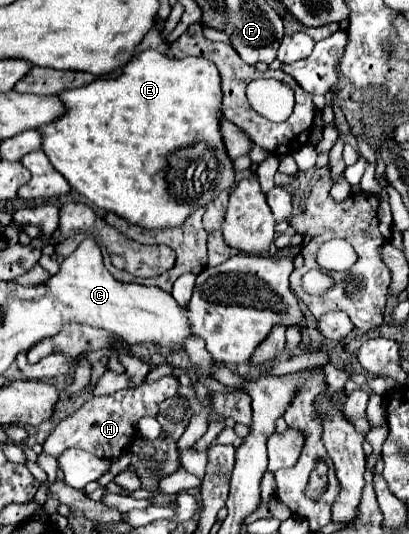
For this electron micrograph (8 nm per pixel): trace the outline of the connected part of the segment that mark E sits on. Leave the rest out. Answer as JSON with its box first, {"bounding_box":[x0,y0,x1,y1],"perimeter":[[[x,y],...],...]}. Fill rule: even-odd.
{"bounding_box":[37,51,235,229],"perimeter":[[[141,51],[133,55],[133,59],[123,67],[123,73],[115,79],[95,79],[93,83],[85,87],[77,87],[73,91],[61,91],[57,93],[61,103],[65,105],[65,113],[55,119],[53,123],[37,129],[43,137],[41,149],[49,157],[51,165],[67,179],[71,189],[75,189],[79,195],[83,195],[89,203],[103,211],[113,211],[121,215],[123,219],[129,219],[135,225],[147,227],[147,229],[165,229],[165,227],[177,227],[181,225],[197,207],[207,207],[209,201],[213,201],[223,189],[233,189],[233,177],[235,169],[231,159],[227,157],[221,133],[219,133],[219,117],[221,117],[221,81],[217,67],[199,57],[185,57],[185,59],[173,59],[169,55],[163,55],[159,51]]]}

